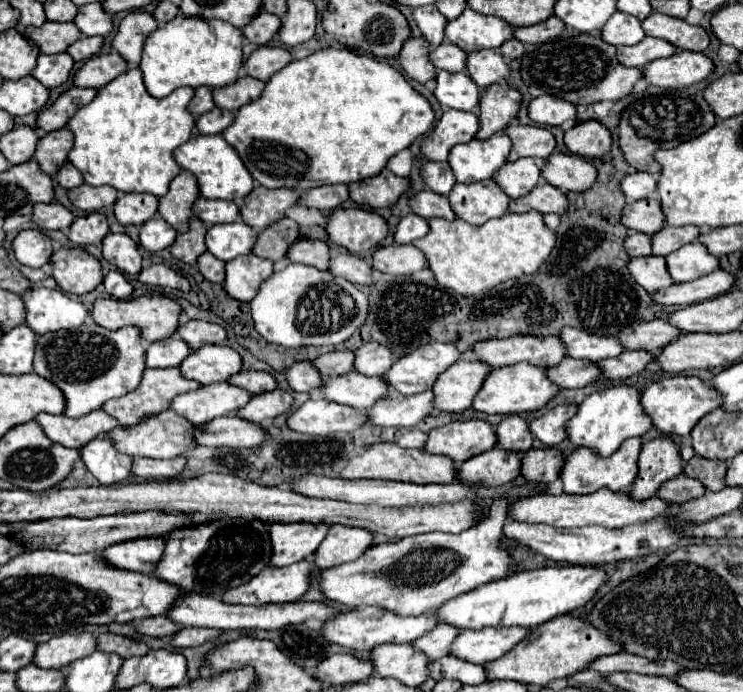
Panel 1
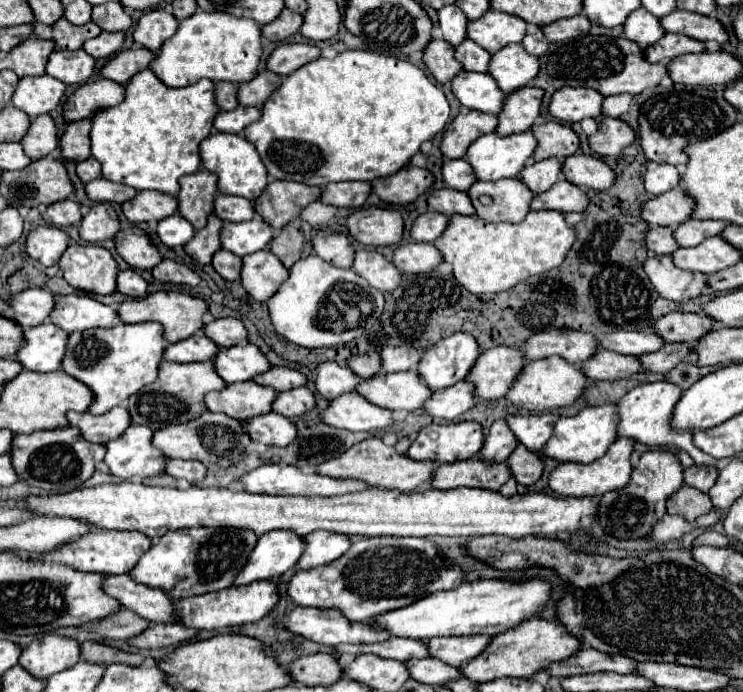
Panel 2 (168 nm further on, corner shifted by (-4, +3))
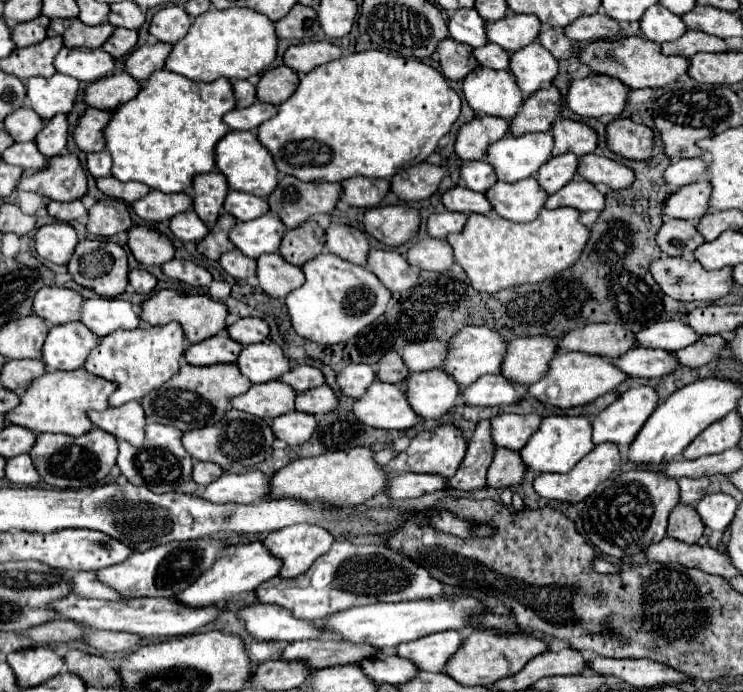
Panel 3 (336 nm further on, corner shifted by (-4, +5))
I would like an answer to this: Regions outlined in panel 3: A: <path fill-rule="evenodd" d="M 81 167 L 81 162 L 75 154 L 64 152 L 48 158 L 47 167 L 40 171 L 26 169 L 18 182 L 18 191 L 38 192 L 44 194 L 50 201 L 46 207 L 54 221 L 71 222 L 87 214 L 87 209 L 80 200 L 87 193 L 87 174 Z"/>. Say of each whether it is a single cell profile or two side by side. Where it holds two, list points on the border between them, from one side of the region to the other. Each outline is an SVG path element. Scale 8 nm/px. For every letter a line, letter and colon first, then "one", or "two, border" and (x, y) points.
A: two, border (50, 200), (65, 201), (79, 200)

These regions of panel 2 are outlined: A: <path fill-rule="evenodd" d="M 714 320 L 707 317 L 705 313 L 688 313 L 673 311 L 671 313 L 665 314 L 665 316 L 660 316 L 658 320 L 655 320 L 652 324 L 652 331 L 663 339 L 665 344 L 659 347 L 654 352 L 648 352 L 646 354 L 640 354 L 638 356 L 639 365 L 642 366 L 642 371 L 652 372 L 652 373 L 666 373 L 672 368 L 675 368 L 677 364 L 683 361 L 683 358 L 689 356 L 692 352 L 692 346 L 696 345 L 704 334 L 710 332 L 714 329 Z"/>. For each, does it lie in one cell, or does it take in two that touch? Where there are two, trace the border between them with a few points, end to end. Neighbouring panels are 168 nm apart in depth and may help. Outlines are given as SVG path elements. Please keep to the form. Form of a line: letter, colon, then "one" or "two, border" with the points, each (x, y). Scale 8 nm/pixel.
A: two, border (665, 343), (687, 342), (691, 346)

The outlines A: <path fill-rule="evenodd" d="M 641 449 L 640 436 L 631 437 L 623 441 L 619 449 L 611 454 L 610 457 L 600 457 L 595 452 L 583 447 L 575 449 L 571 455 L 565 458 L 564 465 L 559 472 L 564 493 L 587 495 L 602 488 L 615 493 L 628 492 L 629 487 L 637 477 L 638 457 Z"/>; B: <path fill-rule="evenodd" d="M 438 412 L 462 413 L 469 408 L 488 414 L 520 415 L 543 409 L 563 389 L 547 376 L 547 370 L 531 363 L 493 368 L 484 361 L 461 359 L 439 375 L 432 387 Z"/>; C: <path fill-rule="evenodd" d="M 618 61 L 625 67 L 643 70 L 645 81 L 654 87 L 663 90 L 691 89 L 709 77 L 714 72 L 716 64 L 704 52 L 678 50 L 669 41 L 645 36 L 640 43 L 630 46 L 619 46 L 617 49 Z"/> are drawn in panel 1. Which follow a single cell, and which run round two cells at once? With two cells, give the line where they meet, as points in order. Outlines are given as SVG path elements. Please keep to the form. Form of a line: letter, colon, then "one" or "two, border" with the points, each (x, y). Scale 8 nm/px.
A: one
B: two, border (493, 368), (474, 396), (471, 404), (472, 407)
C: two, border (678, 50), (669, 56), (651, 60), (643, 69)

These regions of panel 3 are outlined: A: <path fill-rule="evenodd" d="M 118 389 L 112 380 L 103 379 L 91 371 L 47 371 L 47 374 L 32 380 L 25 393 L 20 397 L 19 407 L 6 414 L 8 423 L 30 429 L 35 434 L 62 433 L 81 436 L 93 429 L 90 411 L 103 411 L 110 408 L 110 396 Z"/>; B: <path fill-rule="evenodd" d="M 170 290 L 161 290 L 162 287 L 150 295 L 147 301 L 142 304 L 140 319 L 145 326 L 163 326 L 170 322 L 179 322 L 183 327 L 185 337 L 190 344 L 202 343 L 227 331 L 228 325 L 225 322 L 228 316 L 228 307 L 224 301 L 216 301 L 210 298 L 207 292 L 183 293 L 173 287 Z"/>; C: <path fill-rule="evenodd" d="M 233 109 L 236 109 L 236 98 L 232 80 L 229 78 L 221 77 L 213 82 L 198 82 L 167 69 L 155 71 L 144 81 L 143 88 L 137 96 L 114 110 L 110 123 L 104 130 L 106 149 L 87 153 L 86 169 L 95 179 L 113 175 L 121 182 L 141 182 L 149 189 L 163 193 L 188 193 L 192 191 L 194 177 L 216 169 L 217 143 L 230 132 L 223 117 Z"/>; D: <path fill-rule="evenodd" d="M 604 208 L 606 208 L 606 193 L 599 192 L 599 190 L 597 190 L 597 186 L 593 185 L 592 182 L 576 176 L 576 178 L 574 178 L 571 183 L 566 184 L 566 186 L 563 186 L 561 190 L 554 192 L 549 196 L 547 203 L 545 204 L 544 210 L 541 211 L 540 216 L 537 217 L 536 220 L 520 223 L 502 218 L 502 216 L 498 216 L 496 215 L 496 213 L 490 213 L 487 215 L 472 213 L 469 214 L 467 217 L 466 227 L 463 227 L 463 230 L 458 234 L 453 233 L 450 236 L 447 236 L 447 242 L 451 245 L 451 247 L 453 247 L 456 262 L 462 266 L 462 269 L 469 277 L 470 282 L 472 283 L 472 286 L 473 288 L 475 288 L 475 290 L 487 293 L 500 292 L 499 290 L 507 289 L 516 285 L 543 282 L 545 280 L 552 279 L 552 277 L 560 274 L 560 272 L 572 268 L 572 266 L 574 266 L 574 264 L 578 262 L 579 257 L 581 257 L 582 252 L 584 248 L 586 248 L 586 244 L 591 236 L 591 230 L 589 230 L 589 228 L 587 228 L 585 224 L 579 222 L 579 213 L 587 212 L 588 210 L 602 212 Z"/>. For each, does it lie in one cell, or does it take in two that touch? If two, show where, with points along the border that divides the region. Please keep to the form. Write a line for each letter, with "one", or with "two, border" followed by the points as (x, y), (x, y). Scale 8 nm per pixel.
A: one
B: one
C: two, border (106, 148), (112, 158), (112, 174)
D: two, border (544, 209), (569, 206), (574, 207), (579, 212)

